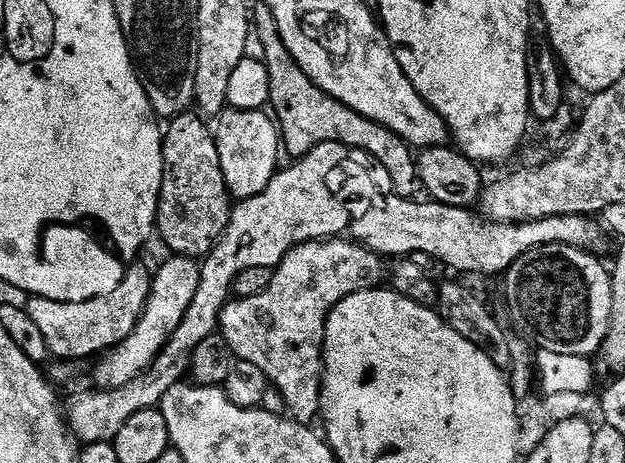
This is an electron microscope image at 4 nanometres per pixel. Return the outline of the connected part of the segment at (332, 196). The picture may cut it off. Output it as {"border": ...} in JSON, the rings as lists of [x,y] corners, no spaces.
{"border":[[[338,142],[319,144],[303,158],[297,159],[289,169],[277,171],[276,177],[266,186],[262,194],[249,200],[239,201],[233,207],[232,217],[224,236],[213,252],[203,257],[200,264],[200,281],[198,291],[194,294],[194,302],[190,302],[190,310],[186,318],[174,330],[168,339],[168,345],[158,354],[156,361],[146,369],[134,382],[126,382],[126,386],[111,390],[91,390],[80,392],[69,404],[66,404],[68,431],[81,445],[106,444],[115,441],[118,430],[134,418],[142,410],[159,408],[162,398],[166,398],[166,390],[170,386],[181,383],[189,375],[192,366],[192,355],[206,338],[217,335],[220,327],[220,316],[224,313],[234,285],[240,275],[251,268],[275,269],[284,261],[285,256],[299,244],[314,244],[322,240],[340,238],[347,233],[355,243],[364,245],[371,252],[379,252],[381,257],[408,258],[412,252],[430,254],[441,265],[453,268],[456,272],[481,272],[484,276],[496,276],[507,273],[508,269],[522,254],[543,244],[565,244],[571,248],[596,250],[602,237],[602,228],[591,216],[555,216],[531,220],[525,224],[497,224],[495,220],[474,216],[473,211],[466,208],[455,208],[435,202],[416,204],[415,199],[404,200],[394,190],[390,182],[390,174],[370,154],[357,148],[351,148]]]}

